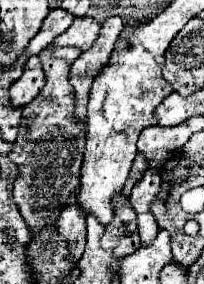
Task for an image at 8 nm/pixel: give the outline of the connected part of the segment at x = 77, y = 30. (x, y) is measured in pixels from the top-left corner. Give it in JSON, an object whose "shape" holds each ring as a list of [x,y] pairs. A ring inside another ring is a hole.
{"shape":[[[76,18],[74,24],[54,40],[54,46],[76,46],[80,50],[86,50],[92,48],[94,40],[98,38],[98,32],[100,22],[96,22],[94,18]]]}

